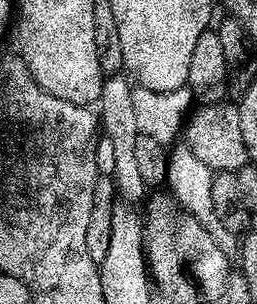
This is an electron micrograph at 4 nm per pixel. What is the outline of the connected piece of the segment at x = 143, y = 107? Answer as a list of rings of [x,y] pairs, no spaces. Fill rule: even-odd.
[[[142,87],[133,88],[133,108],[137,118],[137,127],[140,133],[150,135],[152,139],[157,139],[157,143],[170,147],[169,149],[169,171],[167,172],[166,188],[180,206],[187,208],[190,216],[196,217],[203,227],[209,229],[213,239],[217,239],[217,247],[225,251],[235,259],[239,256],[241,248],[240,238],[233,232],[224,227],[217,207],[213,203],[213,181],[215,173],[197,155],[193,153],[190,146],[186,143],[173,145],[174,141],[180,140],[181,134],[185,129],[185,122],[193,109],[193,98],[191,90],[184,87],[173,91],[153,91]]]

